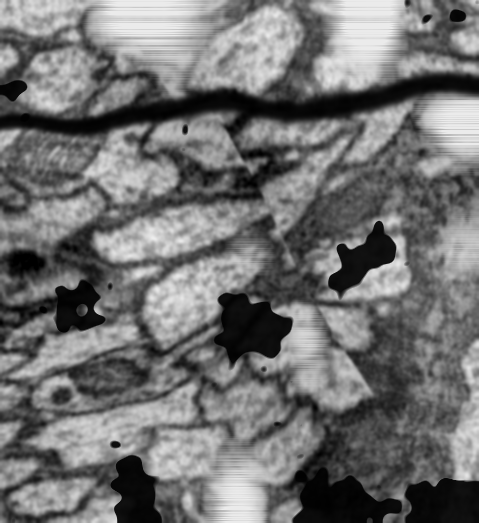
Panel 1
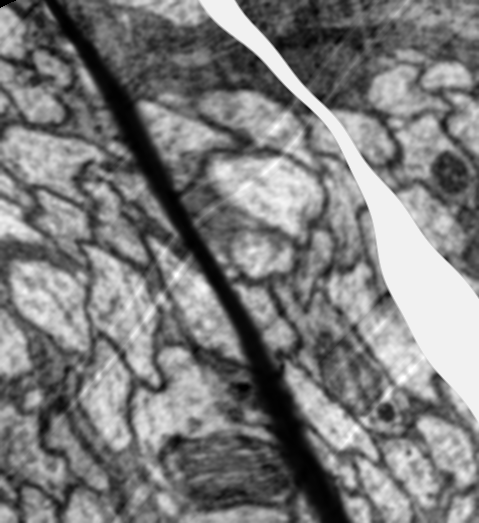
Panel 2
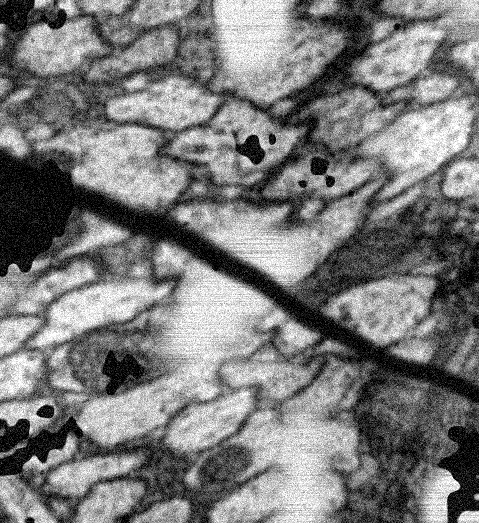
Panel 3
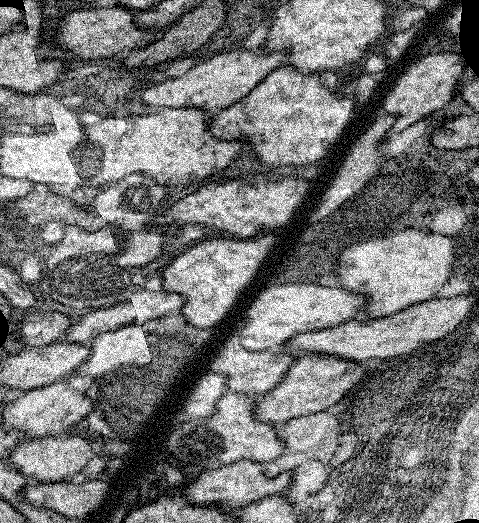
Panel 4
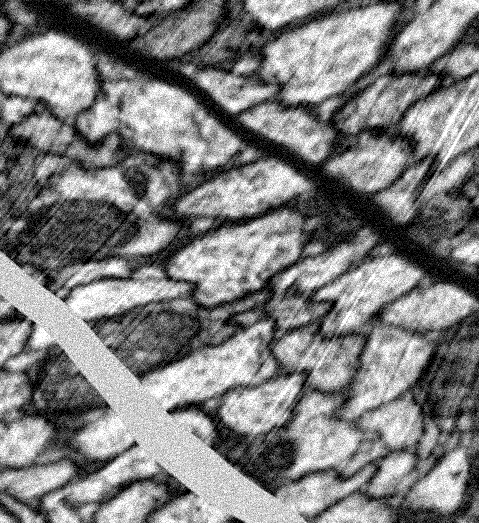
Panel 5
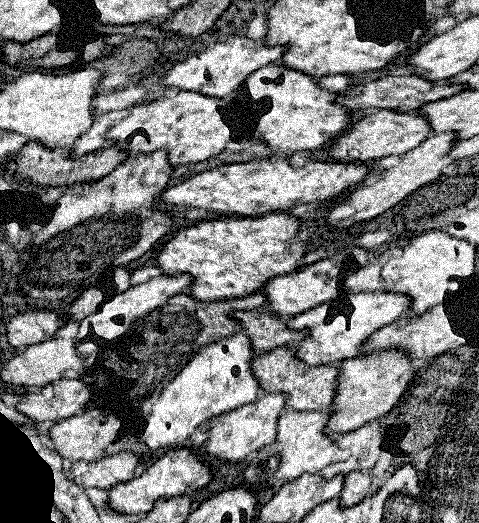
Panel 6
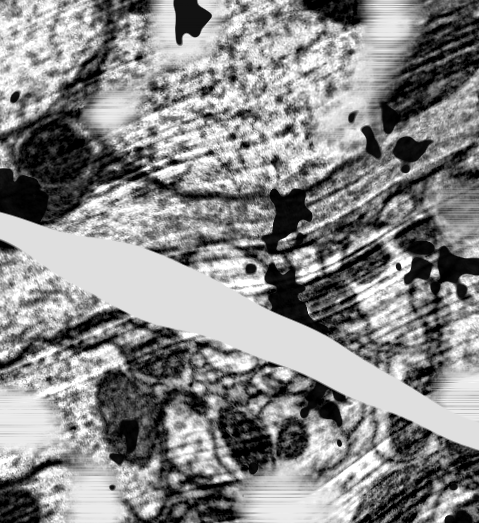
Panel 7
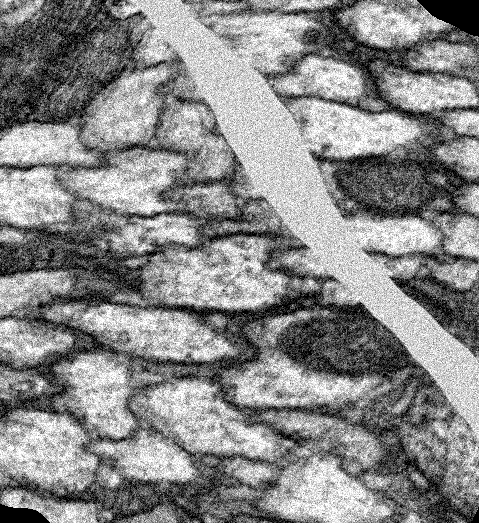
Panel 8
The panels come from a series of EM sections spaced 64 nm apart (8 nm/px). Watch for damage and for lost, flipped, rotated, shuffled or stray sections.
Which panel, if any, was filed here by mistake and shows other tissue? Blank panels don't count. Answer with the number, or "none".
7

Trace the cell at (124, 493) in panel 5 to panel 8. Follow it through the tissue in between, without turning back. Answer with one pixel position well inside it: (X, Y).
(435, 54)

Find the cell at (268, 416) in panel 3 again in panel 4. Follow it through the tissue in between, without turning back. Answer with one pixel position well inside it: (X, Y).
(237, 434)

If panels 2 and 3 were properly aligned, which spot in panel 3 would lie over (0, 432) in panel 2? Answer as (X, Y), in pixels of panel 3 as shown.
(167, 2)

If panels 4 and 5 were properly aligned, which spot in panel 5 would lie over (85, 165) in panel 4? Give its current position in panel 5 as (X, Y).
(84, 128)

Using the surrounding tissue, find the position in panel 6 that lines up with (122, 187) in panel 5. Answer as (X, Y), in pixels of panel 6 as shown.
(102, 201)

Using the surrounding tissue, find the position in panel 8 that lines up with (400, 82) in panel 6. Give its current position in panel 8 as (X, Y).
(14, 392)

